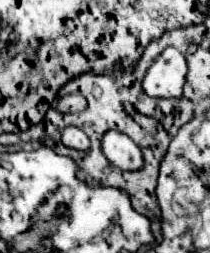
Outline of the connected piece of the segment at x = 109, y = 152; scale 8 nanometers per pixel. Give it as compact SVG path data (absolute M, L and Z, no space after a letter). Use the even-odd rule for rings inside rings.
M110 129L102 135L102 151L110 163L114 163L116 167L120 167L124 171L136 171L144 163L140 147L134 145L134 141L130 141L130 137L126 137L124 133L118 133L114 129Z

